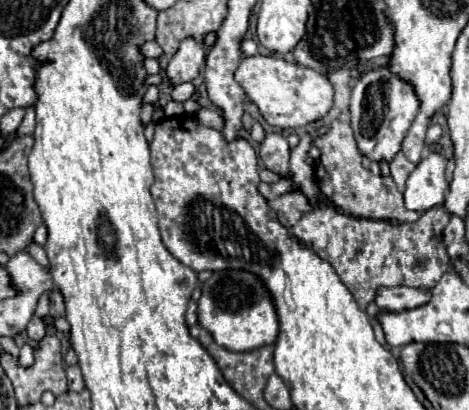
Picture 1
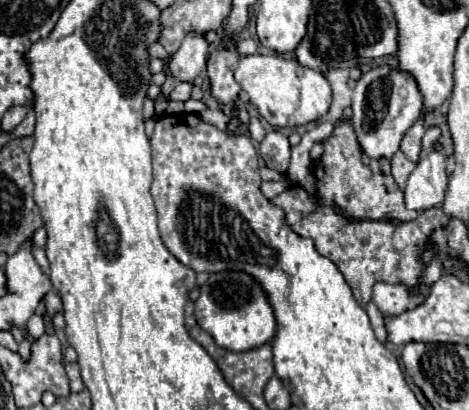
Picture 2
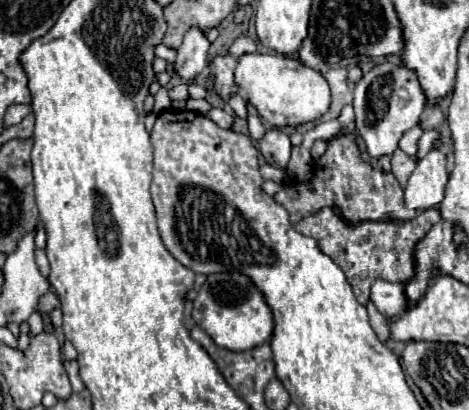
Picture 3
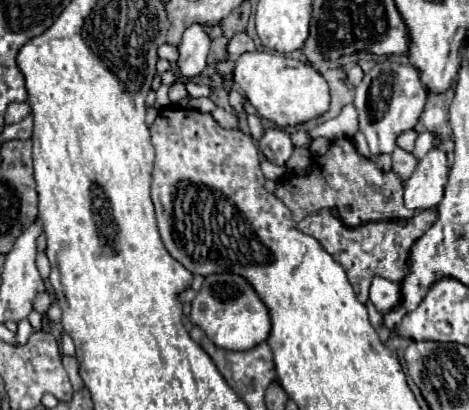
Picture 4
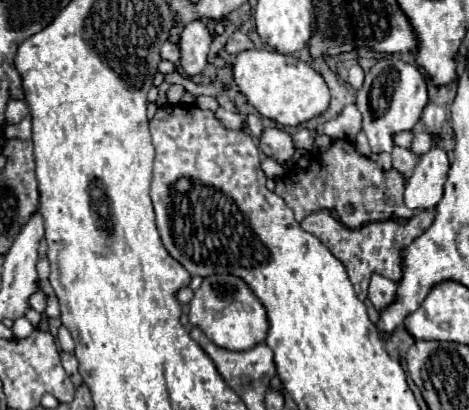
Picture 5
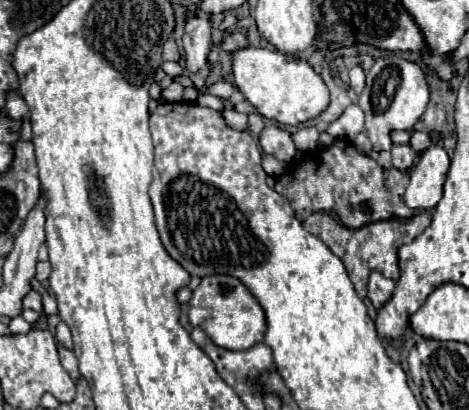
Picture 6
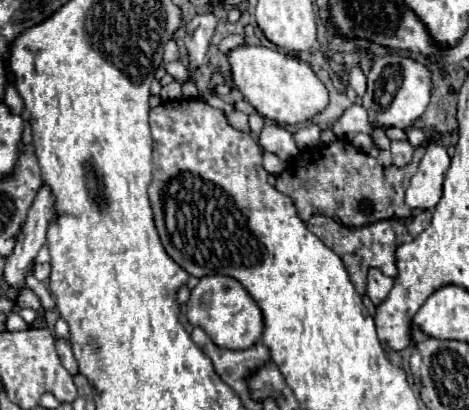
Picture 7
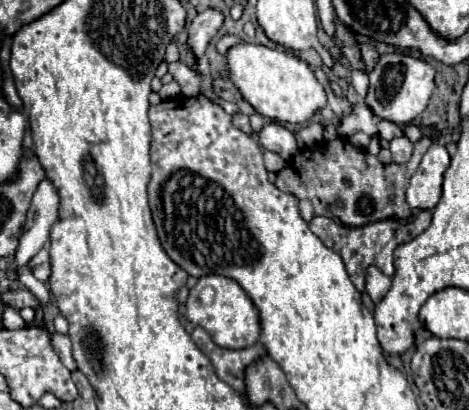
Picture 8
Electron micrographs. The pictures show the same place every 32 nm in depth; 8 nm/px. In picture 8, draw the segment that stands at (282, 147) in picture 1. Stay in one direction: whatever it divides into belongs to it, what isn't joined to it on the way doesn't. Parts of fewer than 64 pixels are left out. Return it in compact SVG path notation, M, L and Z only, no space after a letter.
M270 122L260 130L260 144L264 150L276 152L278 156L282 156L284 160L290 160L292 156L296 156L298 152L298 144L296 138L290 130L286 130L282 124L278 122Z

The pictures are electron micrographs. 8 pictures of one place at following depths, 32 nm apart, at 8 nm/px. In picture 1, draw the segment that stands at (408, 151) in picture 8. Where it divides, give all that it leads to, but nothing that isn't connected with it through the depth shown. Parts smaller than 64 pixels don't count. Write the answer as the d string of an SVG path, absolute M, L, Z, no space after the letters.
M398 152L398 154L394 156L394 160L390 162L390 176L394 178L396 188L398 188L400 192L404 192L406 180L408 180L408 176L410 176L410 172L412 172L414 168L416 168L416 166L414 166L412 162L408 162L402 152Z

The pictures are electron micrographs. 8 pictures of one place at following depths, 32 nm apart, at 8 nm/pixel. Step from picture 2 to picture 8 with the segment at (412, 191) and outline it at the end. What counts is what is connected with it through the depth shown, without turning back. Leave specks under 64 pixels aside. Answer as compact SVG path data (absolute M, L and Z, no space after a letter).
M432 144L424 154L416 174L410 178L406 202L410 208L432 210L442 196L442 176L450 166L450 156L442 144Z

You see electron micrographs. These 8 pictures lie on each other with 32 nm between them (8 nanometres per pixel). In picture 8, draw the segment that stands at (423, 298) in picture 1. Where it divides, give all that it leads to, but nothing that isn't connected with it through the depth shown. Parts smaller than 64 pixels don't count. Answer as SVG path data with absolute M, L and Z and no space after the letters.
M368 268L368 272L366 272L366 292L370 294L374 304L378 304L388 294L390 286L392 286L390 276L384 276L378 268Z

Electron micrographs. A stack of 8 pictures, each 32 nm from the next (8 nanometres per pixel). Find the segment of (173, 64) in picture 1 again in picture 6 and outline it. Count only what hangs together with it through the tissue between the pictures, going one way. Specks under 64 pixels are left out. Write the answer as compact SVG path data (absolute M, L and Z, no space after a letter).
M196 16L186 22L184 36L182 36L182 48L184 48L184 60L186 60L184 68L190 74L206 66L206 58L208 58L210 44L212 44L210 30L212 30L210 18L206 16Z

